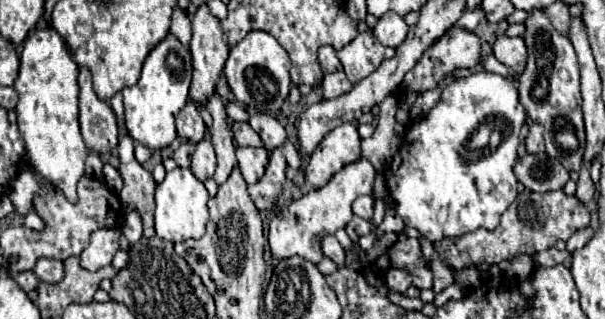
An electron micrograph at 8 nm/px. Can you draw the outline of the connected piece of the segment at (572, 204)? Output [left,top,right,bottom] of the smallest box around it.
[433,190,589,268]

